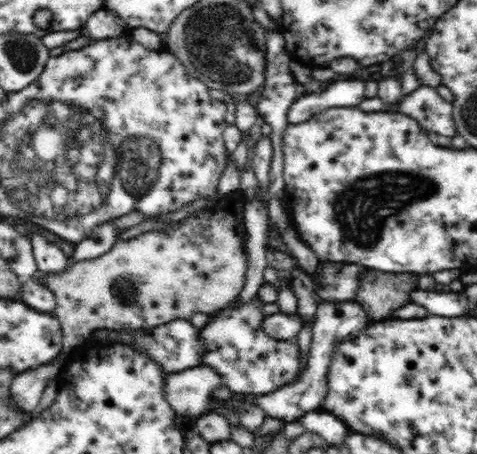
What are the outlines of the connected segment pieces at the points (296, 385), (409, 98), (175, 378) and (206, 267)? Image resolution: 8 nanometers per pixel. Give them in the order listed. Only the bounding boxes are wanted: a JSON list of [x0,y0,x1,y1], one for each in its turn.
[[254,298,371,422],[357,86,456,137],[164,366,224,417],[35,194,246,355]]

